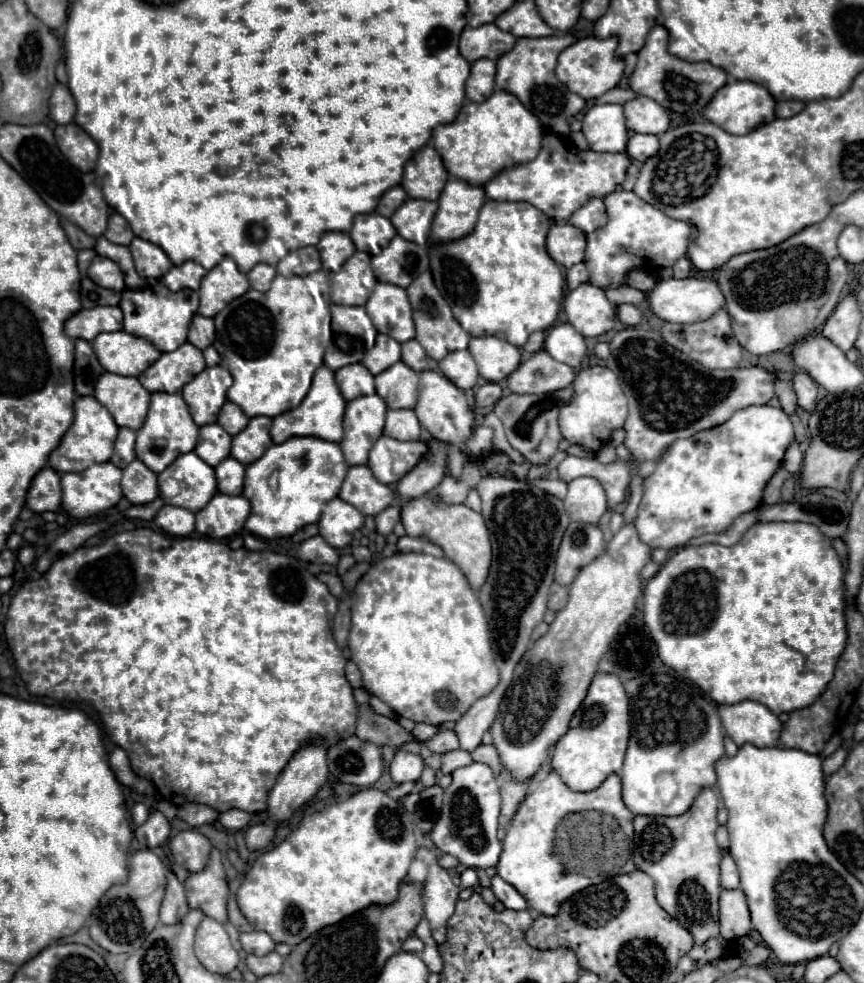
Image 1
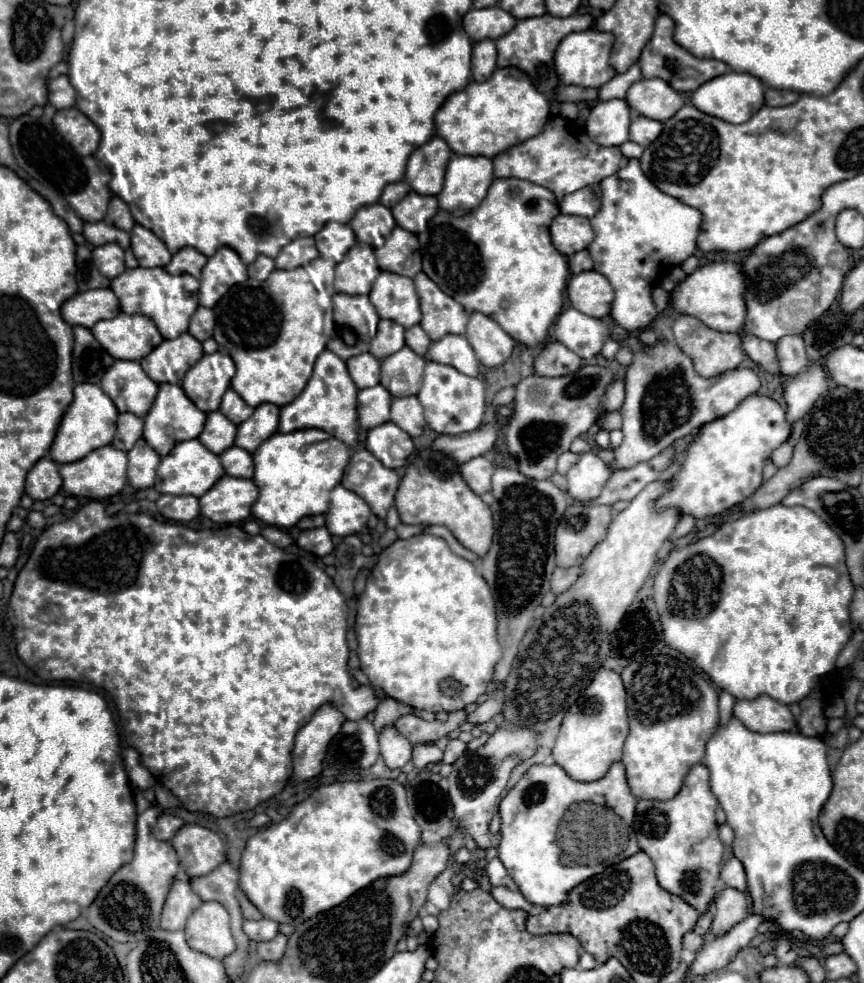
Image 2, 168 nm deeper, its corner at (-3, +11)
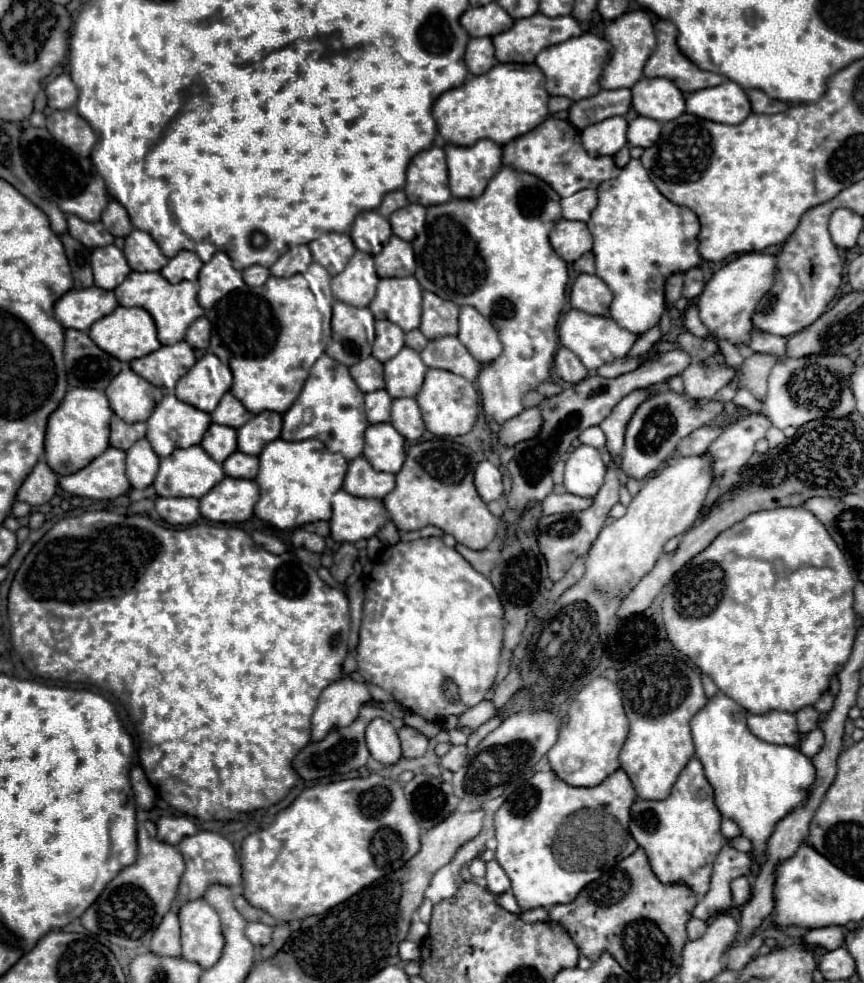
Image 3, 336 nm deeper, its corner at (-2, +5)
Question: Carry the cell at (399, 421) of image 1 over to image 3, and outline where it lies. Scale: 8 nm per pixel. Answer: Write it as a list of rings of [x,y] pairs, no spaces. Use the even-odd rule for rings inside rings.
[[[397,398],[393,400],[391,408],[391,424],[399,434],[403,434],[407,440],[415,442],[425,432],[425,424],[417,406],[415,398]]]

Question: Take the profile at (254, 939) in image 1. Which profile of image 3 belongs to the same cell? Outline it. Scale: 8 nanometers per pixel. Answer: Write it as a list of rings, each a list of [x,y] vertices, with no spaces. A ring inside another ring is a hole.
[[[249,922],[245,934],[255,946],[265,946],[267,942],[271,942],[273,926],[267,926],[267,924],[261,924],[261,922]]]

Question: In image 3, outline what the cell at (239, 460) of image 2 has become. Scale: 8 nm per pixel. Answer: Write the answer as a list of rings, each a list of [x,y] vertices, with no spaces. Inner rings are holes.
[[[237,450],[235,454],[231,454],[223,462],[223,470],[231,478],[251,478],[253,480],[257,476],[257,470],[259,470],[259,458],[243,454]]]

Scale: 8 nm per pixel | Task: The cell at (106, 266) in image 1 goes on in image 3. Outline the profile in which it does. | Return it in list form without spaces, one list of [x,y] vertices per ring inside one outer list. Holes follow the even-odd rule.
[[[113,244],[93,250],[91,268],[95,276],[95,286],[103,290],[113,290],[131,272],[131,268],[127,266],[125,254]]]

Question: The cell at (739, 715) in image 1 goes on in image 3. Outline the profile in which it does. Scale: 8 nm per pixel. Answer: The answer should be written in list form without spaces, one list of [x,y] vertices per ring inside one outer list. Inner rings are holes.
[[[769,710],[767,714],[749,714],[747,726],[757,738],[771,744],[795,746],[799,742],[795,716],[789,712]]]

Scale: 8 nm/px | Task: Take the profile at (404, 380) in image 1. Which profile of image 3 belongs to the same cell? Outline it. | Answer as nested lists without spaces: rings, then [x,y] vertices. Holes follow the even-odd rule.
[[[403,348],[395,358],[387,360],[385,364],[385,390],[391,394],[391,398],[413,398],[423,386],[423,378],[427,372],[427,366],[423,364],[421,356],[411,350]]]

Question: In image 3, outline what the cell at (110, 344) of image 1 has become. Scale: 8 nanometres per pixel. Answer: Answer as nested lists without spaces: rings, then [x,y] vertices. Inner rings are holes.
[[[119,306],[109,316],[95,322],[89,330],[89,336],[101,350],[107,350],[107,354],[119,358],[121,362],[131,362],[135,358],[143,358],[143,356],[155,352],[157,348],[161,348],[161,342],[157,340],[155,322],[153,322],[151,314],[143,308],[123,308],[123,306]]]

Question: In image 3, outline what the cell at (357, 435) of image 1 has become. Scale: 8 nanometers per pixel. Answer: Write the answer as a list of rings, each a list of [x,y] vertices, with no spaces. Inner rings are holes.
[[[375,390],[365,394],[365,412],[369,424],[379,424],[379,422],[389,422],[389,412],[391,412],[391,396],[385,390]]]

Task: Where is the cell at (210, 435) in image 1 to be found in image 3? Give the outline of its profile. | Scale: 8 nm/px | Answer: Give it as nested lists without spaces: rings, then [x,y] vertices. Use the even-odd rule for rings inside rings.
[[[211,424],[207,434],[203,436],[201,446],[203,450],[207,450],[207,454],[211,454],[211,458],[215,458],[215,462],[221,464],[237,450],[237,434],[229,426]]]

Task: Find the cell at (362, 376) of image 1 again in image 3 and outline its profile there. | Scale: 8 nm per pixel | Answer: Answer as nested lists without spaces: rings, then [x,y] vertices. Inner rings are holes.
[[[373,356],[365,358],[363,362],[357,362],[349,368],[349,372],[359,390],[363,390],[365,394],[383,388],[383,364]]]

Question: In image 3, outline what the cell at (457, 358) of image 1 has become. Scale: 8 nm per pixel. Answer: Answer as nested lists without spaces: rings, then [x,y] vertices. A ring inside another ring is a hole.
[[[443,336],[431,340],[421,352],[423,362],[429,368],[443,368],[453,374],[459,374],[467,380],[475,380],[479,374],[479,362],[467,352],[457,336]]]

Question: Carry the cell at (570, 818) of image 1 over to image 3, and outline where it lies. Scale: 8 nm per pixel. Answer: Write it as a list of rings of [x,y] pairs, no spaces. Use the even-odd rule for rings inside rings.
[[[621,768],[593,788],[573,788],[551,770],[537,772],[517,792],[513,792],[495,812],[495,838],[499,844],[495,856],[511,880],[511,890],[521,910],[539,906],[551,908],[555,904],[573,902],[585,884],[597,880],[601,872],[610,870],[617,862],[633,854],[638,848],[629,834],[629,810],[633,802],[635,790]]]

